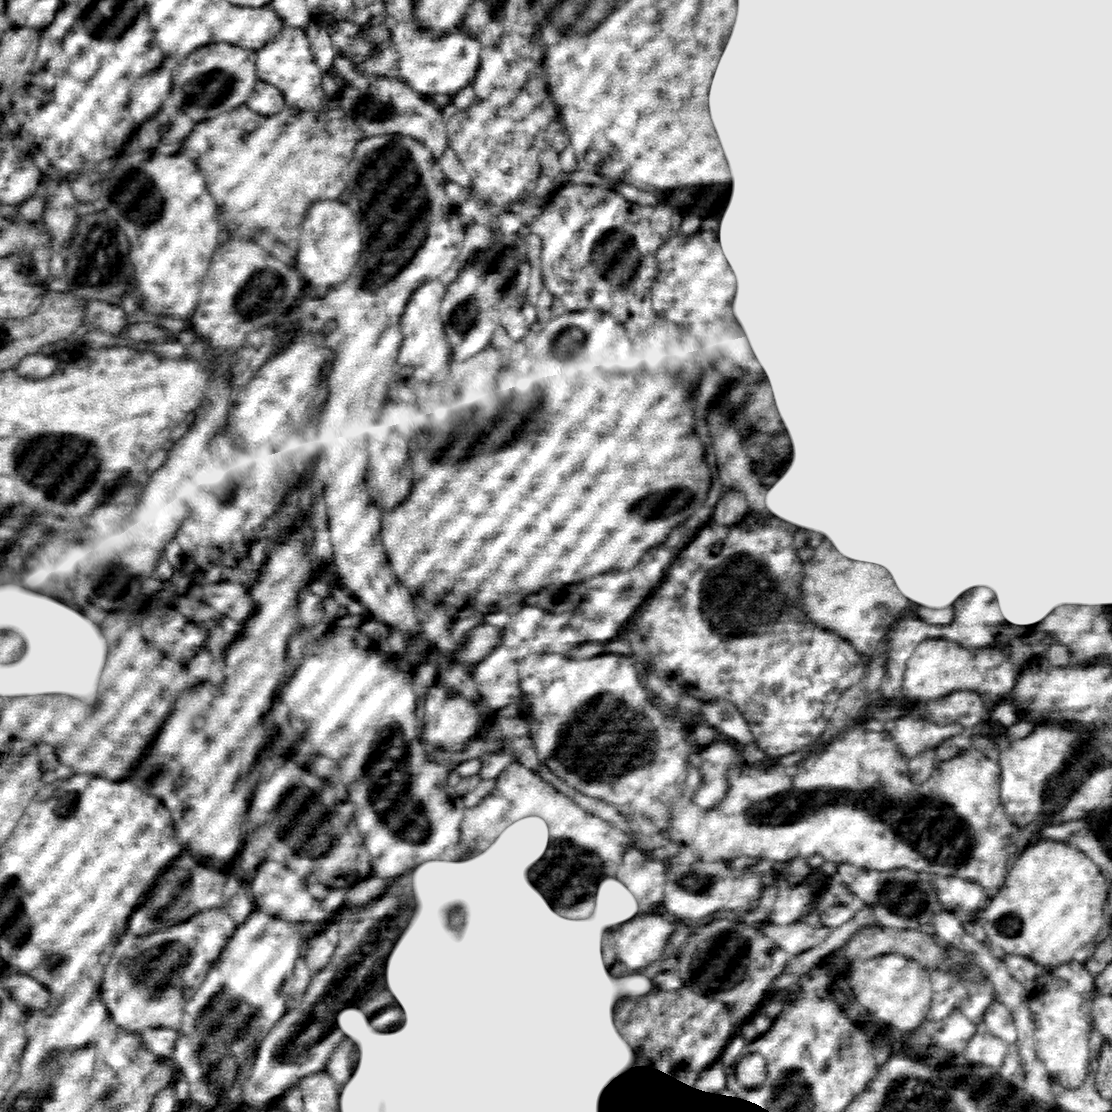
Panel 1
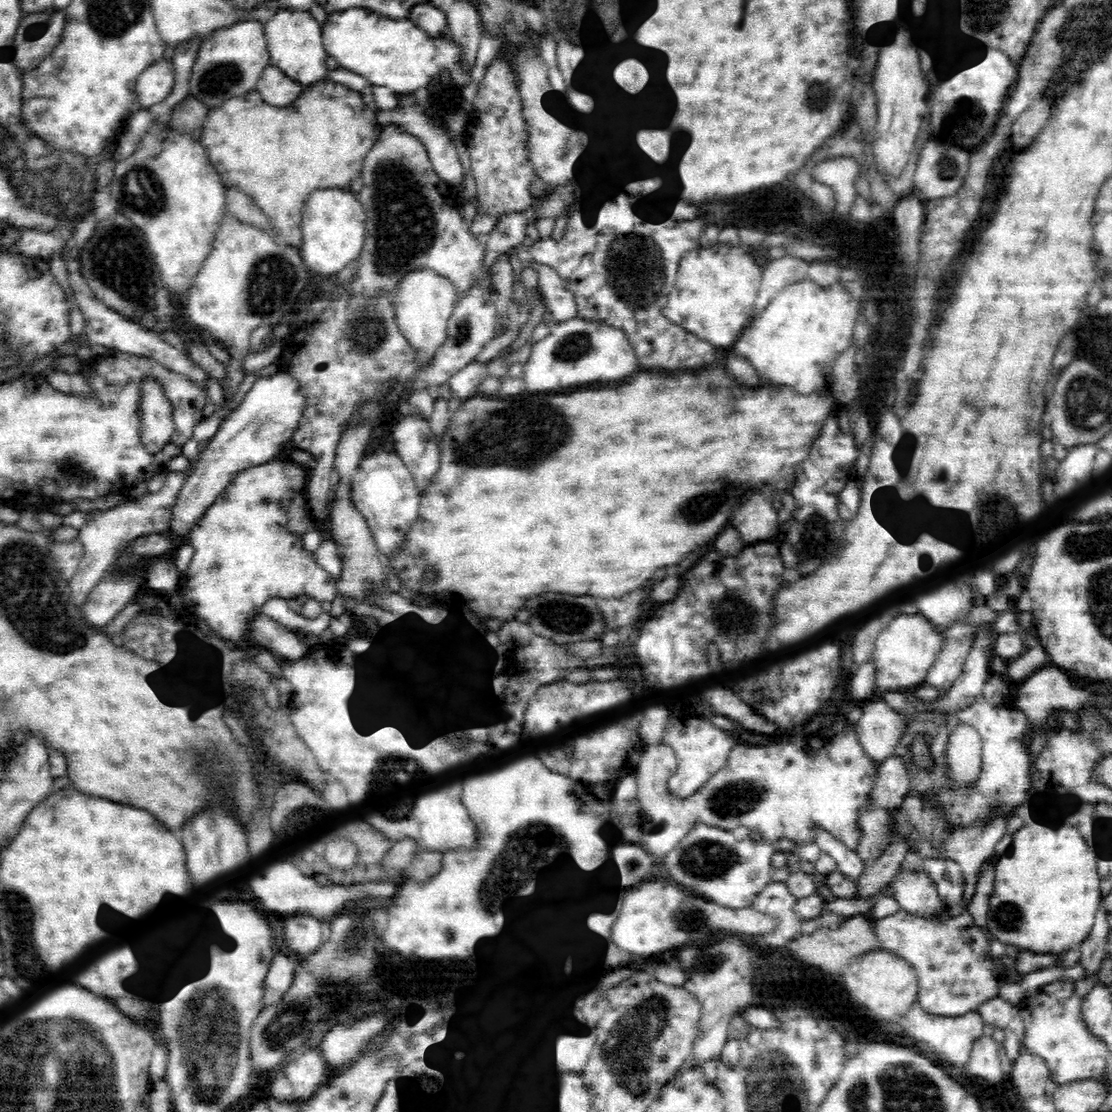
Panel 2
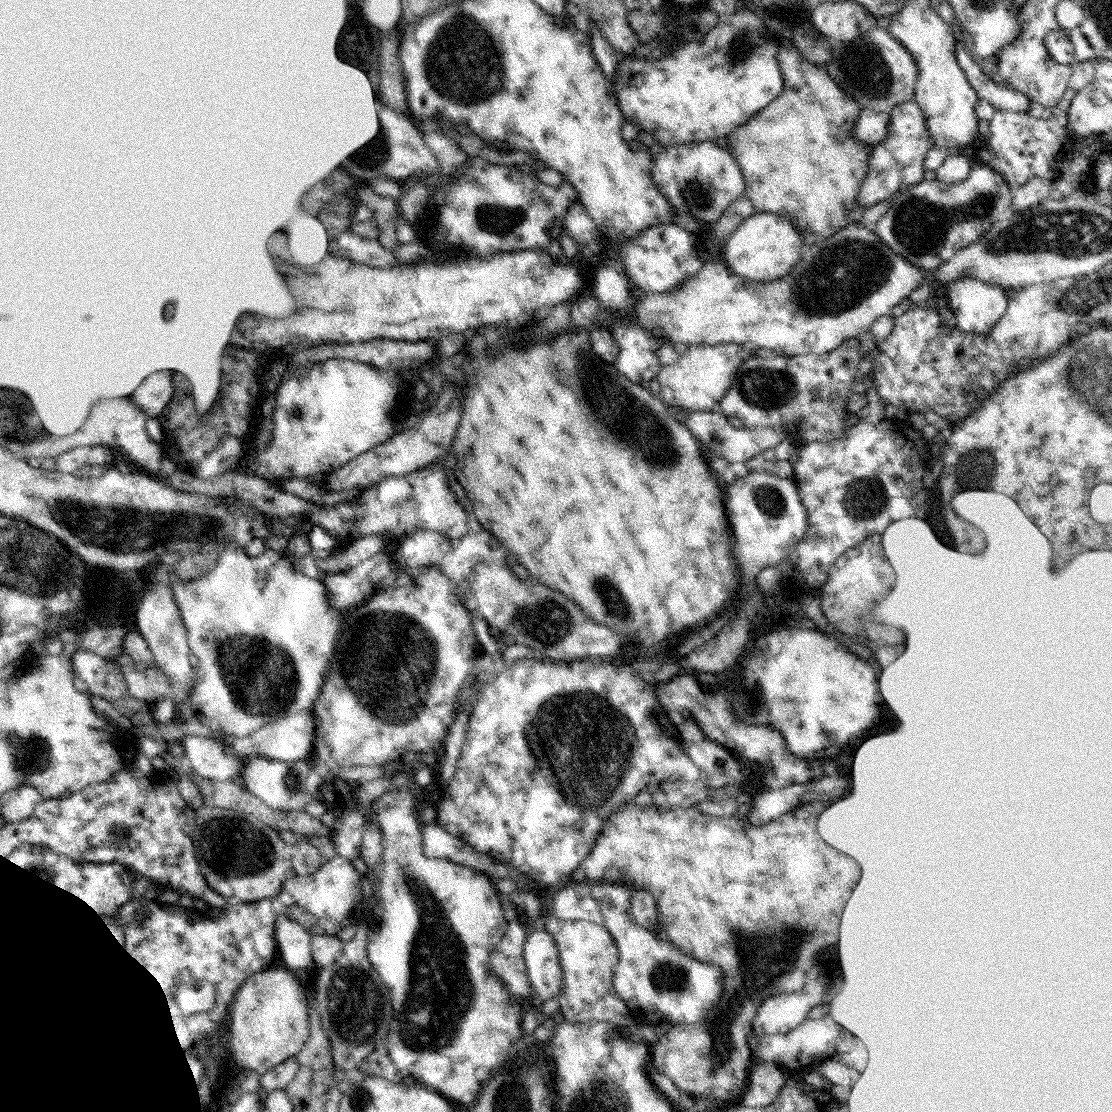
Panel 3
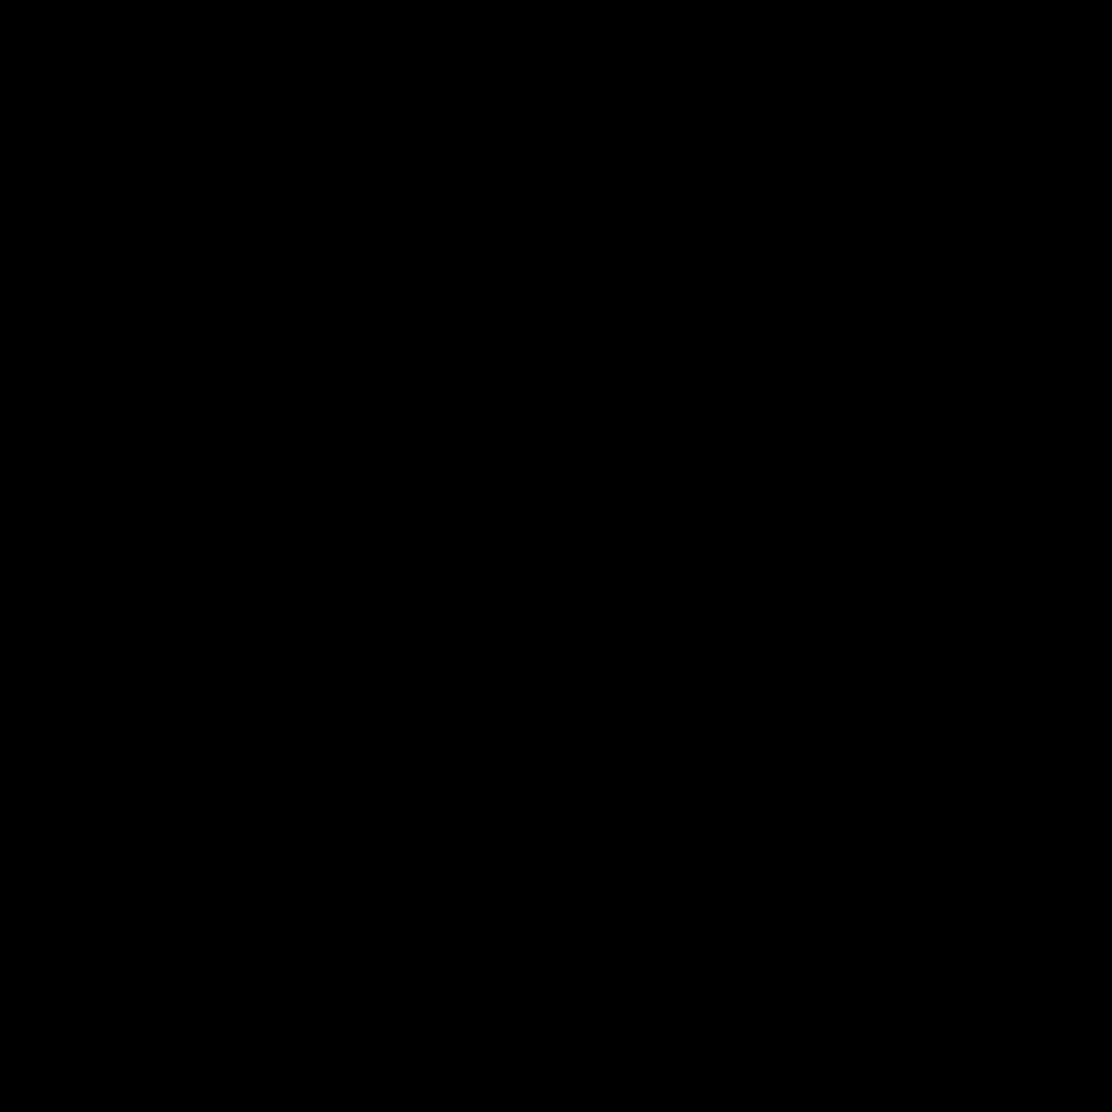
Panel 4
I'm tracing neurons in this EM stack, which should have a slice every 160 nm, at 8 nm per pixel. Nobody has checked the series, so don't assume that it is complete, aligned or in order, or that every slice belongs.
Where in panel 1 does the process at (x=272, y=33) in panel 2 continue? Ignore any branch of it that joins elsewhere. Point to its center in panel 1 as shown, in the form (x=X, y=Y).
(x=286, y=64)

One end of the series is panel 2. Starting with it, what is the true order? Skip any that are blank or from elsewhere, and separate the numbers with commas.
2, 1, 3

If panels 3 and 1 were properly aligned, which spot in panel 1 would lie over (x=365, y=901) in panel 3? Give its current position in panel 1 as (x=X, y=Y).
(x=817, y=854)

